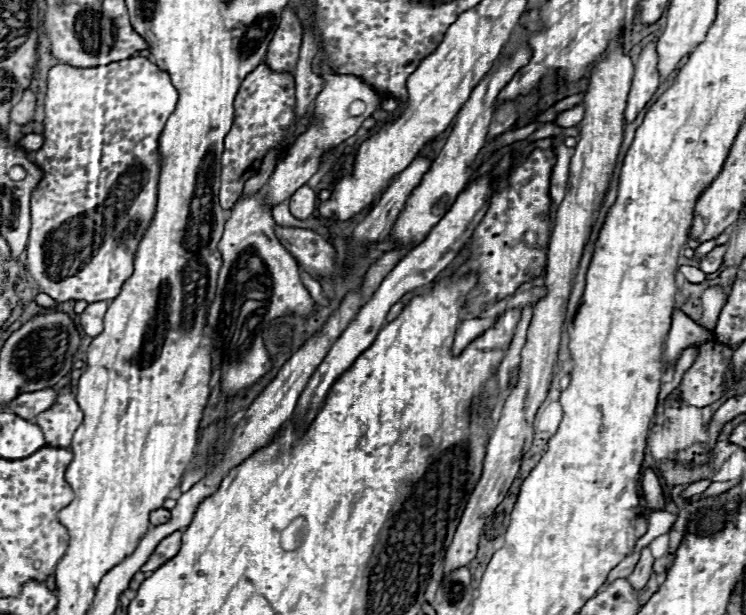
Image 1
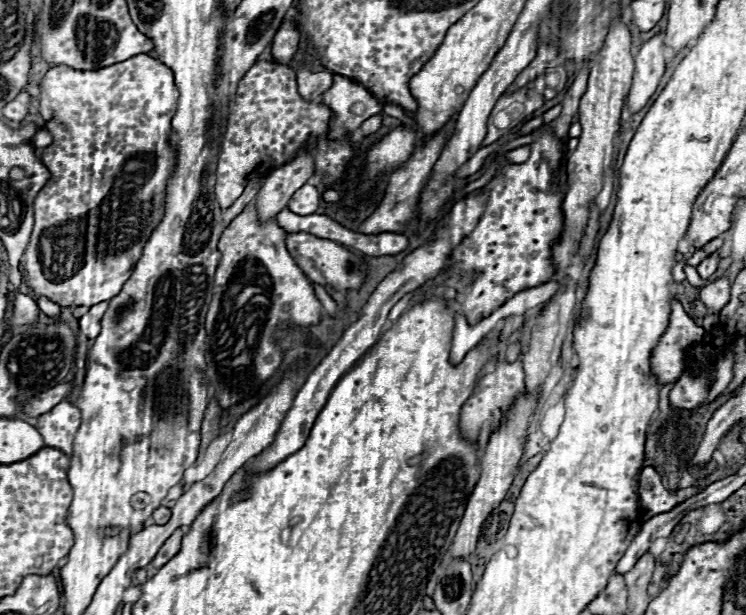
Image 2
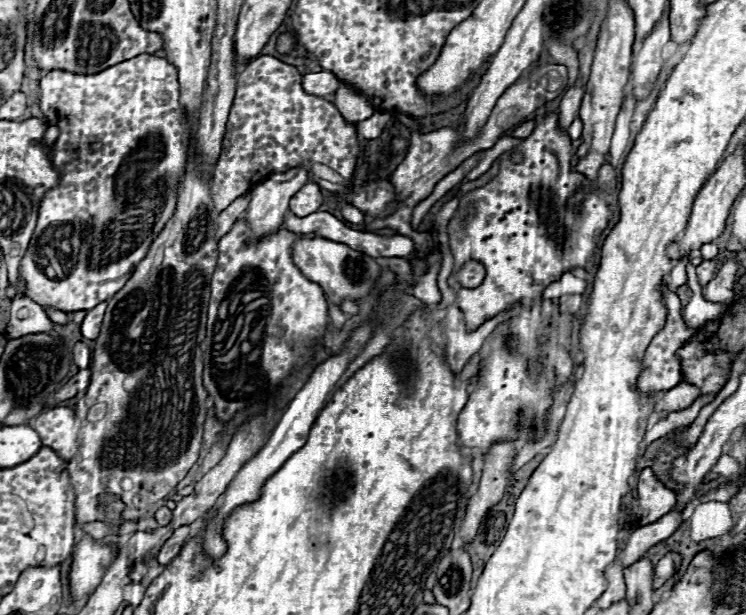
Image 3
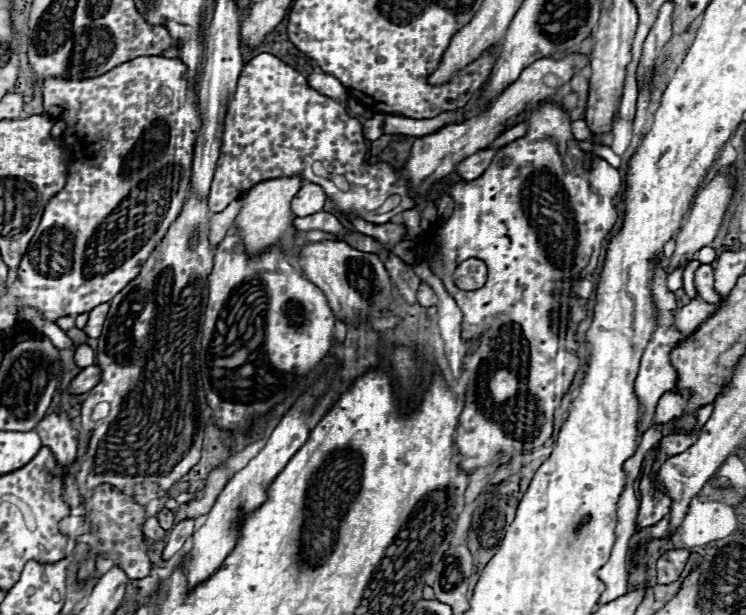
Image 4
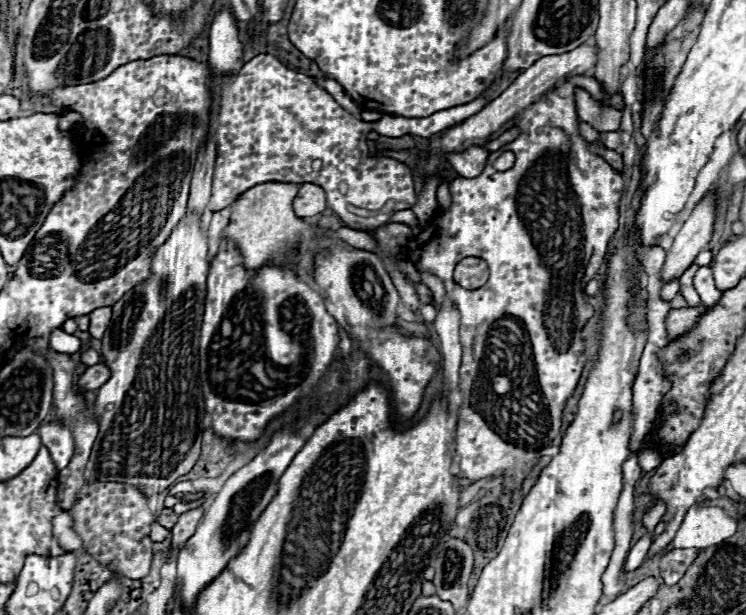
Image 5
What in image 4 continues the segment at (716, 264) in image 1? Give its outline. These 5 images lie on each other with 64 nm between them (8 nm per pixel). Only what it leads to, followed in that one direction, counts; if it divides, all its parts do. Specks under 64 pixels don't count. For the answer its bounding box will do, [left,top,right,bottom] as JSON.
[696,264,722,304]

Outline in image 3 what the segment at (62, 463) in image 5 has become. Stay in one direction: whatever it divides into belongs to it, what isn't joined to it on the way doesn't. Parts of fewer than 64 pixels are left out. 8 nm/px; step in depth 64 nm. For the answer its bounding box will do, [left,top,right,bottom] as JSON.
[30,408,80,460]

